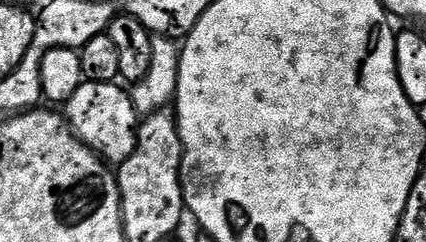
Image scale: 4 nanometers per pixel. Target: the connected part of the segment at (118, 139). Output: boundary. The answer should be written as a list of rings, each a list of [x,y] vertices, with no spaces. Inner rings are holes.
[[[86,81],[66,104],[66,118],[72,132],[109,165],[125,163],[136,148],[138,116],[132,104],[131,94],[123,89],[125,90],[119,82],[90,83]]]

